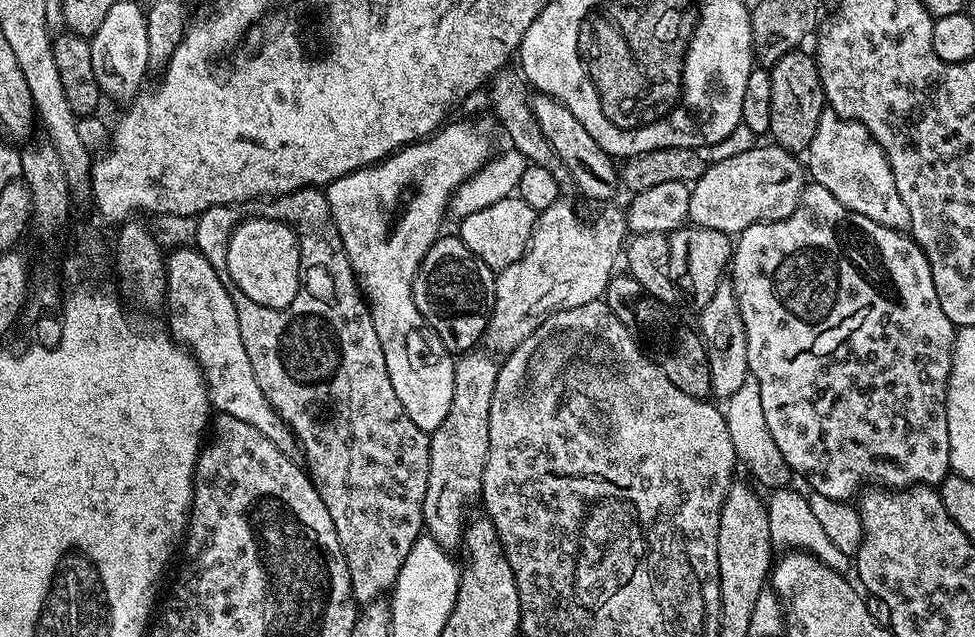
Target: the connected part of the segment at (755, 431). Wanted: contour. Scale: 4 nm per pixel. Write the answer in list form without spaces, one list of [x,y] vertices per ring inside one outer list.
[[[748,375],[746,381],[730,397],[727,397],[724,413],[727,418],[727,428],[730,430],[731,441],[737,459],[748,466],[753,476],[768,490],[789,487],[794,480],[794,473],[782,457],[782,452],[774,443],[770,430],[766,427],[766,416],[763,413],[761,391],[757,379]]]

